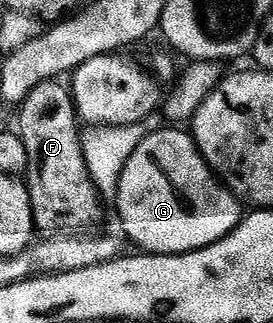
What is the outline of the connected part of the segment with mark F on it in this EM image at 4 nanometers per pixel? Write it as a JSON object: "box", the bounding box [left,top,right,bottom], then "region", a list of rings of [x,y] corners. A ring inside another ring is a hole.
{"box":[19,80,102,235],"region":[[[59,80],[44,81],[19,106],[20,138],[26,143],[28,172],[26,184],[32,204],[32,221],[44,235],[80,235],[100,221],[102,198],[92,182],[84,148],[80,142],[81,130],[76,130],[78,114],[76,103],[67,84]]]}

